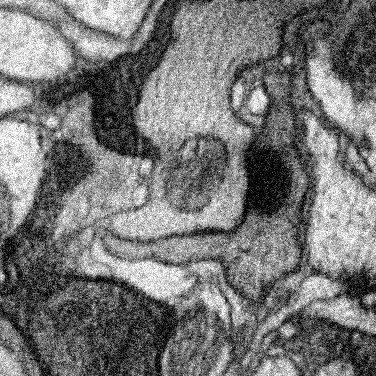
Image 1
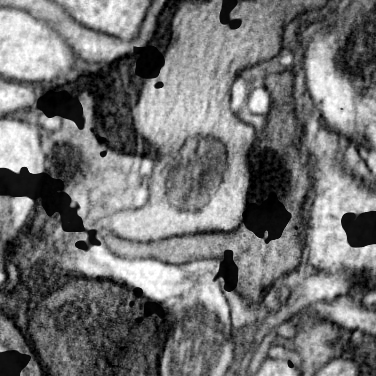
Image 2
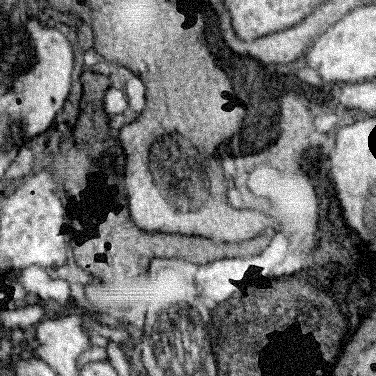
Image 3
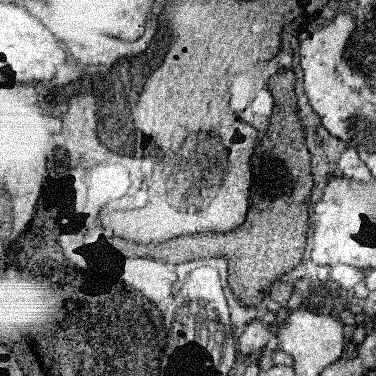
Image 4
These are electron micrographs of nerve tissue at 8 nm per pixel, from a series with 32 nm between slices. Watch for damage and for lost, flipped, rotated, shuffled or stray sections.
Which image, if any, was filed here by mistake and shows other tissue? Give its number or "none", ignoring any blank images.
none

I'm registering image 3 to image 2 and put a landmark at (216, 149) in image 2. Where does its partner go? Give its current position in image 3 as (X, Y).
(159, 149)

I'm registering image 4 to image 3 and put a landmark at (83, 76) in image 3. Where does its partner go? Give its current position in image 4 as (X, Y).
(292, 76)

